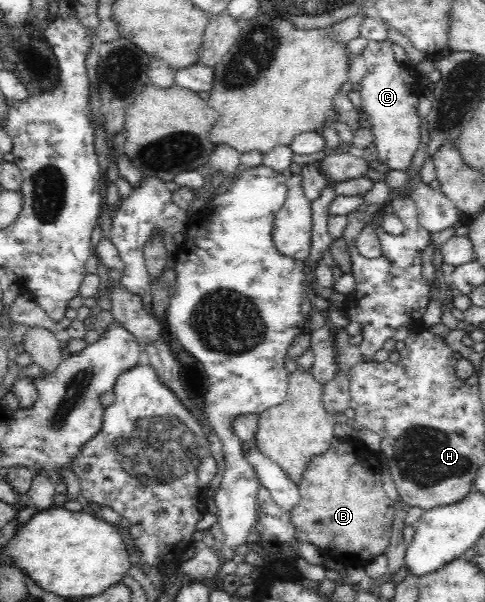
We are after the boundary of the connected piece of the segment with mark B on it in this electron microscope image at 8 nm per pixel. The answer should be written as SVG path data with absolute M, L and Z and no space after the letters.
M334 437L330 447L320 455L308 459L304 475L300 479L300 499L296 507L289 512L291 523L295 528L296 541L309 541L320 548L326 559L332 559L348 566L365 567L378 555L382 555L390 545L392 526L396 508L395 503L386 496L380 480L381 466L378 456L371 454L368 448L357 438Z

